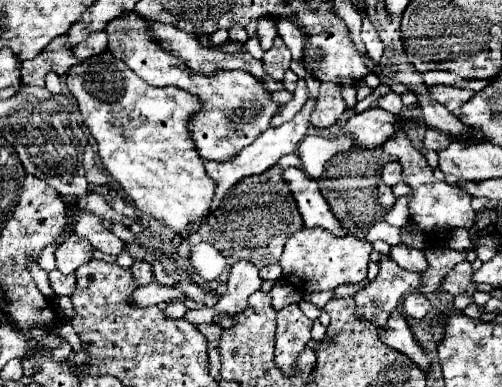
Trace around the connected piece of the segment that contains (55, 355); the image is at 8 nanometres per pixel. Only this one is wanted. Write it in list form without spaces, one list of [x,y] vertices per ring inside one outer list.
[[[62,342],[58,348],[50,348],[50,356],[56,362],[66,362],[68,356],[70,356],[70,352],[72,352],[72,346],[68,342]]]

